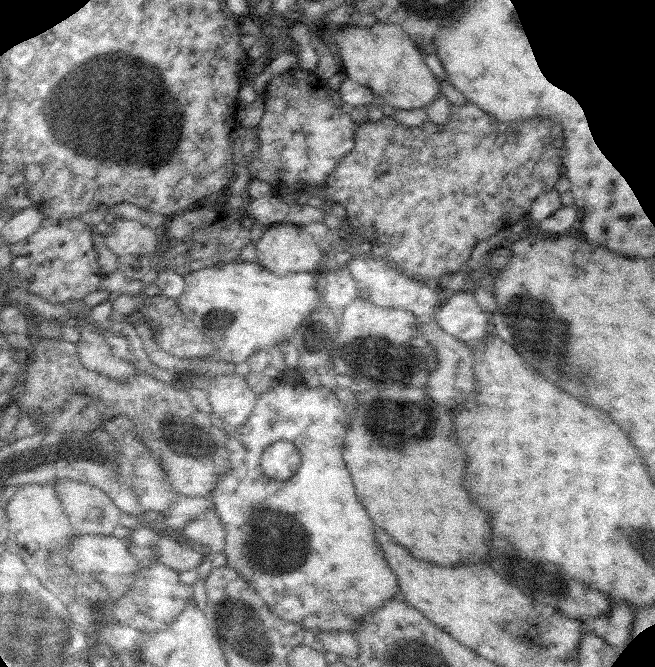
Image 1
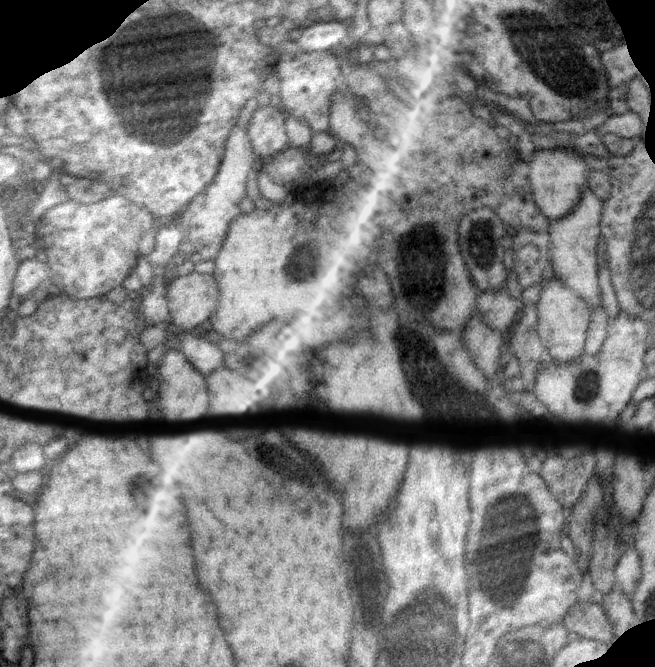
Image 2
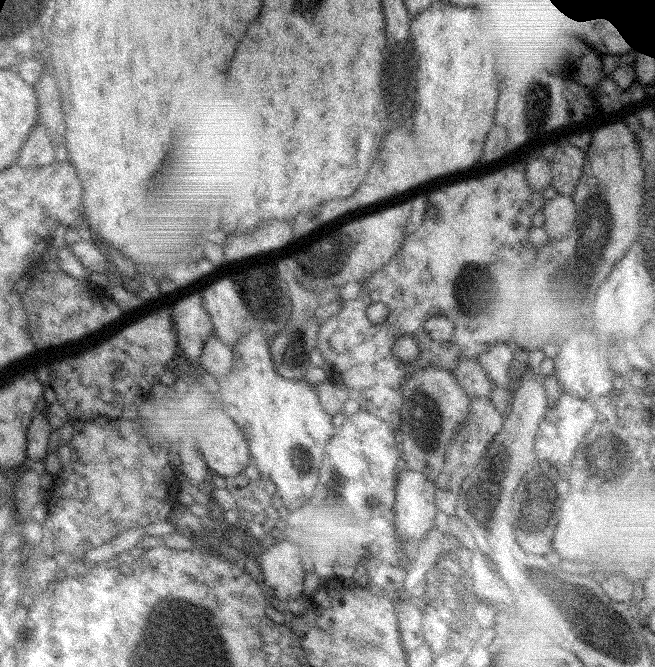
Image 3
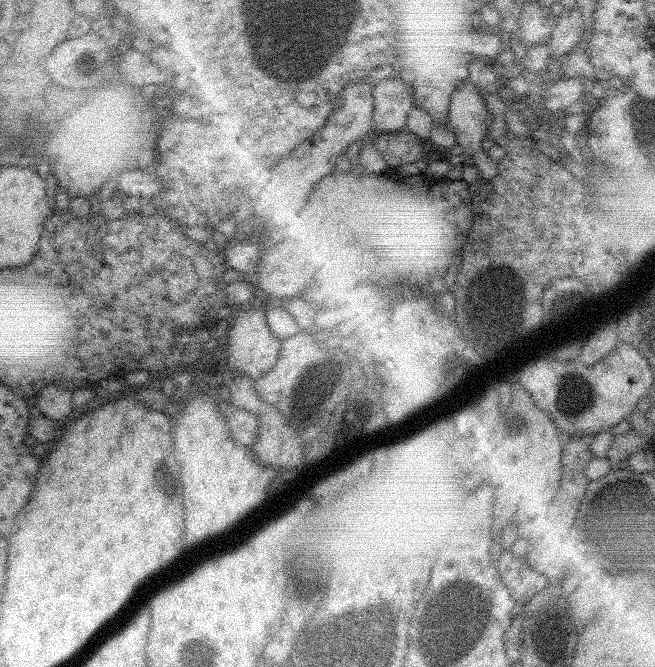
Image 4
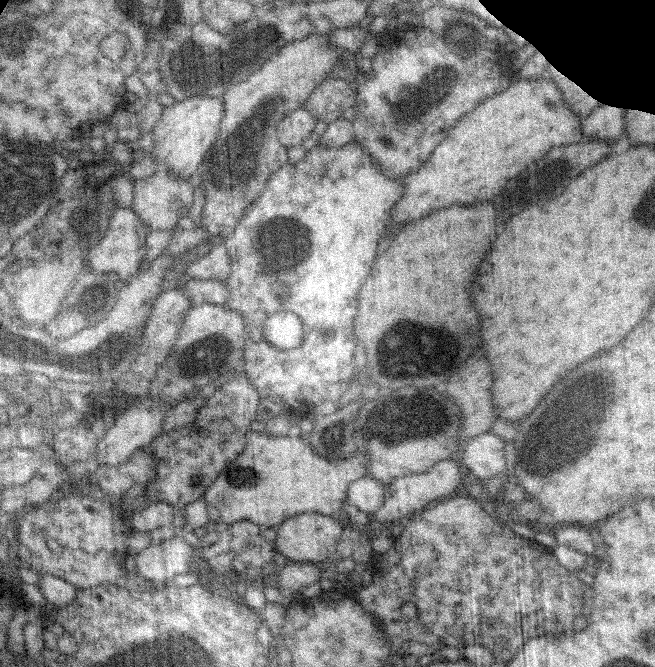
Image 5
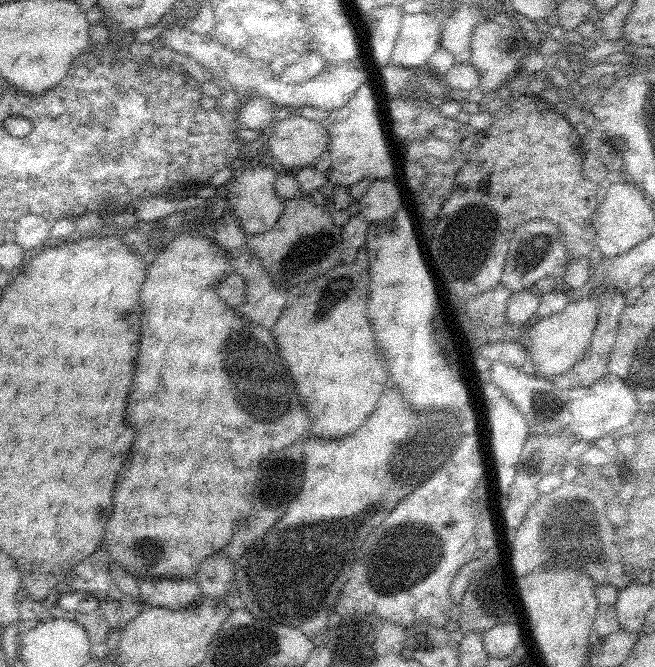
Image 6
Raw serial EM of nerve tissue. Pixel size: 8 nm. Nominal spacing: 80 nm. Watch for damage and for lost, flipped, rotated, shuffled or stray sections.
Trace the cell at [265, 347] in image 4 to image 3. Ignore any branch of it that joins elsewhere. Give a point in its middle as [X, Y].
[193, 325]

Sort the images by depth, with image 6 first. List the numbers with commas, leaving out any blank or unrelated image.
6, 4, 2, 1, 5, 3

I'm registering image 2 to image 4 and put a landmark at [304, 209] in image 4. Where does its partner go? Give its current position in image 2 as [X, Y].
[218, 246]

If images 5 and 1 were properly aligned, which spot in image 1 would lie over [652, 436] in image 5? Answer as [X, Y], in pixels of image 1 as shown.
[639, 322]

